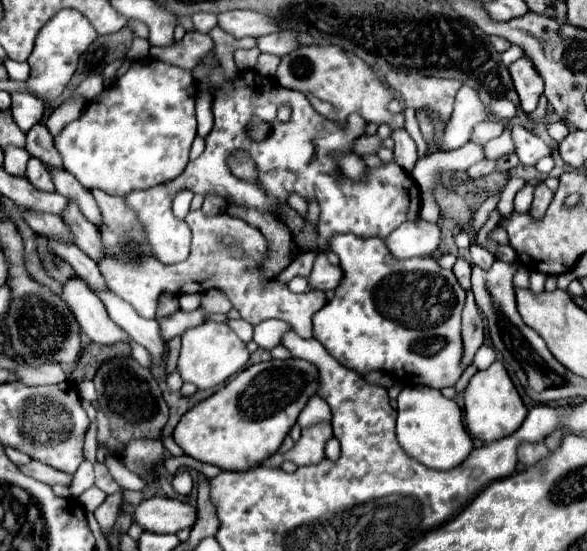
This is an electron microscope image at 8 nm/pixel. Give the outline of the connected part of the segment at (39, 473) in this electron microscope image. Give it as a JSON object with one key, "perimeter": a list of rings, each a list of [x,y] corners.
{"perimeter":[[[31,460],[31,462],[25,464],[25,466],[19,466],[19,470],[21,470],[23,474],[29,474],[31,478],[35,478],[35,480],[39,480],[39,482],[49,484],[49,486],[53,486],[53,484],[65,484],[65,486],[69,486],[69,482],[71,482],[71,478],[73,478],[71,474],[57,472],[55,468],[49,468],[49,466],[45,466],[45,464],[37,462],[37,460]]]}

